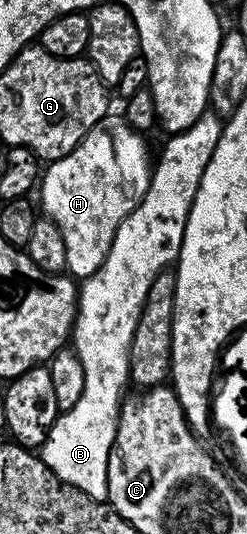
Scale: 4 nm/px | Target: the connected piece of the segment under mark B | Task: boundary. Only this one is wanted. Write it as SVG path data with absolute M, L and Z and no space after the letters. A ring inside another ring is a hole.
M90 377L90 383L85 383L78 403L69 411L60 411L52 423L52 427L47 431L47 435L39 448L40 460L53 471L64 483L69 483L72 487L77 487L84 495L89 495L94 500L104 501L108 498L108 462L110 461L110 449L118 443L116 433L121 430L122 418L122 397L116 391L114 385L110 383L96 383L98 379ZM102 399L110 399L108 409L102 409Z

